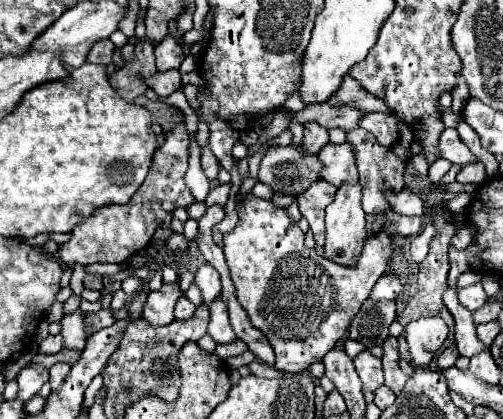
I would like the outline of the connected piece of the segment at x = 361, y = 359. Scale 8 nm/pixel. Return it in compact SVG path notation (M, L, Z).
M362 350L356 358L354 358L354 366L358 370L358 376L362 380L362 392L366 402L374 400L374 390L378 390L384 384L384 376L382 376L382 362L380 358L372 356L370 350Z

